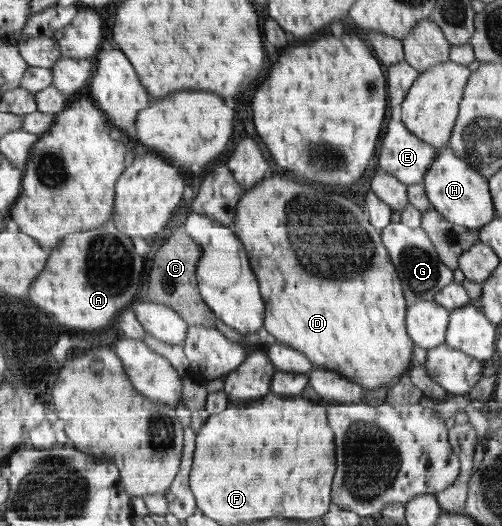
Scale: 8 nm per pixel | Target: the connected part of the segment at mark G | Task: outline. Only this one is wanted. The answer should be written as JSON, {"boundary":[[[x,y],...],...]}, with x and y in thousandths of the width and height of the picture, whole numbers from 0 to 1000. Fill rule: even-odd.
{"boundary":[[[799,411],[799,422],[775,426],[759,437],[759,445],[797,521],[813,578],[869,568],[869,559],[902,536],[902,511],[878,494],[871,470],[841,430],[823,433],[807,426]]]}

